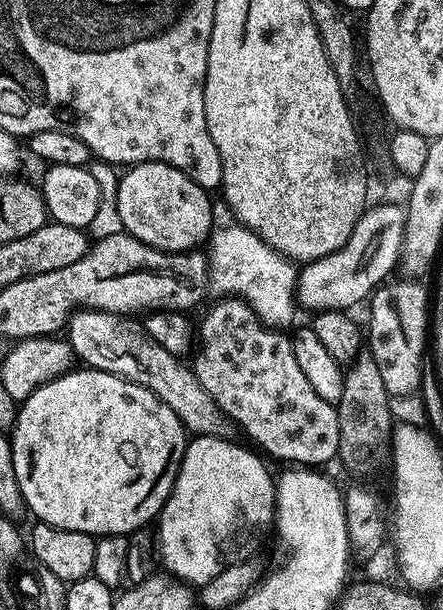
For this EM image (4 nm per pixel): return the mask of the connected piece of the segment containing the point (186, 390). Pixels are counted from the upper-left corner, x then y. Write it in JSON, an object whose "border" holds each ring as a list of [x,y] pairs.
{"border":[[[102,310],[82,311],[69,319],[67,340],[73,346],[74,355],[85,360],[86,367],[126,378],[128,382],[145,386],[152,394],[159,396],[159,400],[163,400],[163,404],[167,404],[167,408],[171,408],[175,412],[175,416],[179,416],[181,425],[190,435],[232,439],[234,437],[233,430],[235,431],[234,423],[226,417],[212,396],[204,390],[203,384],[197,379],[194,371],[188,365],[185,367],[183,364],[185,362],[180,357],[160,346],[149,333],[146,333],[140,325],[137,327],[133,322],[136,321],[132,317],[123,314],[105,314]]]}

